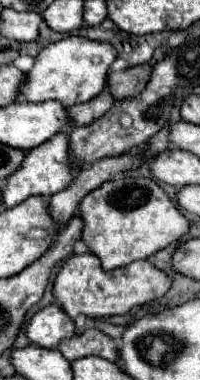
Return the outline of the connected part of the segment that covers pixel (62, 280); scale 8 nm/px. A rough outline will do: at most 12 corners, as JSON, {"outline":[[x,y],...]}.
{"outline":[[70,255],[54,297],[72,319],[124,315],[172,277],[148,261],[104,271]]}

